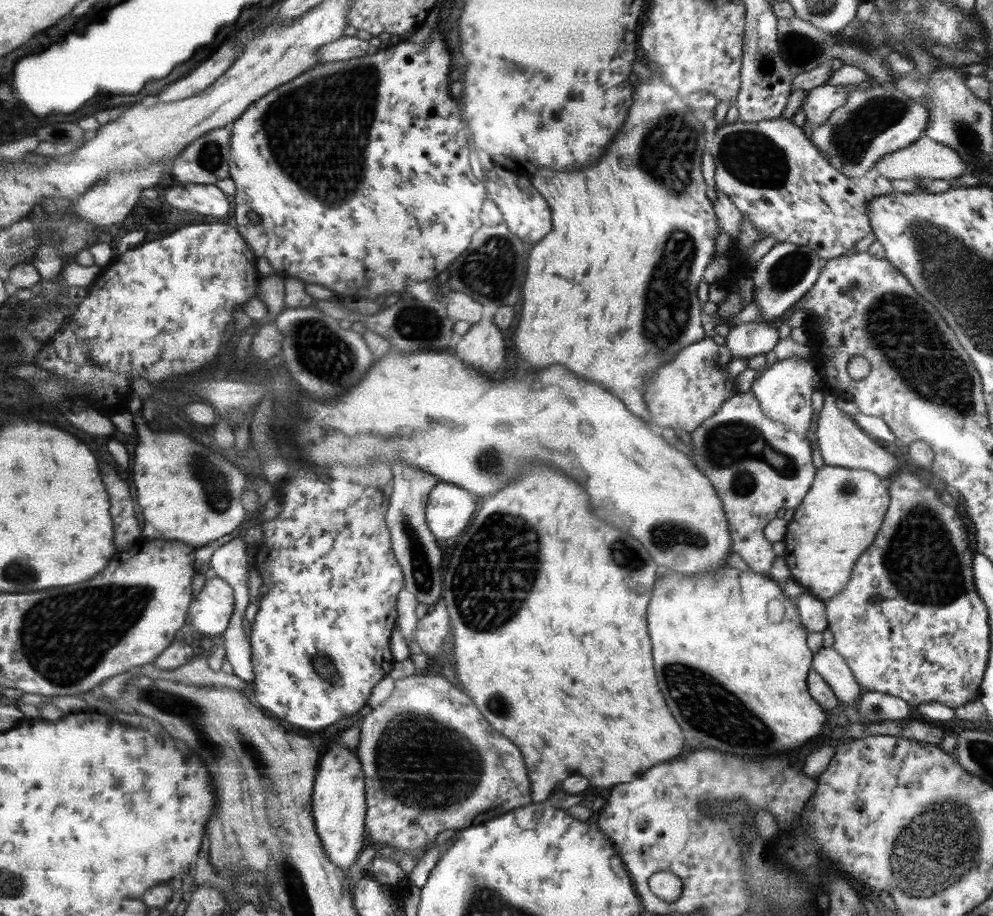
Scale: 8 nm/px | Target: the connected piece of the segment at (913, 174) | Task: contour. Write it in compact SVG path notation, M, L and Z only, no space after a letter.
M924 134L914 141L912 145L904 149L898 149L892 154L887 154L876 163L875 168L880 172L880 176L885 176L890 181L916 178L929 182L935 178L942 178L949 182L953 178L964 176L967 173L967 164L956 151L930 139Z

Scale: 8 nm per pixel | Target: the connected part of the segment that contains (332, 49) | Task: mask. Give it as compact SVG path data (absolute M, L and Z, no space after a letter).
M344 35L342 38L320 47L317 52L317 65L363 57L372 50L373 48L367 40L361 40L357 36Z

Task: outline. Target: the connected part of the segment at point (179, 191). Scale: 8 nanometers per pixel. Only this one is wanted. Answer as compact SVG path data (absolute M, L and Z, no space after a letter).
M170 181L170 184L174 184L174 186L170 186L166 190L166 200L175 209L212 214L212 216L218 216L218 218L224 218L230 210L230 202L228 202L226 194L215 184L190 184L190 182L184 184L176 181Z

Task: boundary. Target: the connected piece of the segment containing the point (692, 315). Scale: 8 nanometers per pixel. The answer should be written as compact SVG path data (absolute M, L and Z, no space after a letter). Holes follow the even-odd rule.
M653 72L652 78L648 82L641 83L640 86L634 87L634 104L630 106L630 112L626 116L625 121L623 122L621 130L618 132L618 136L612 140L612 144L608 146L608 154L604 158L600 158L598 162L593 162L592 164L586 165L586 168L582 170L572 170L572 172L552 172L552 170L542 169L537 170L532 176L530 176L531 183L534 185L534 188L544 197L544 200L548 203L550 208L550 214L552 216L552 230L550 234L546 234L546 238L542 238L540 242L532 244L532 252L528 256L528 272L526 272L526 282L524 282L524 304L522 304L522 318L520 318L520 324L516 326L516 331L514 332L514 346L517 352L520 352L520 355L528 364L530 368L528 371L536 372L538 369L546 369L546 366L550 364L562 364L566 366L570 372L574 372L578 378L584 378L585 381L593 382L595 385L601 386L606 392L613 394L616 398L620 398L626 408L632 413L635 414L638 418L641 418L646 424L652 425L651 416L646 406L646 401L644 398L645 393L645 384L649 379L649 376L653 373L654 369L658 367L667 365L678 352L682 351L686 346L692 344L693 342L698 342L705 337L704 329L702 329L702 324L705 320L705 316L701 313L702 302L700 302L697 290L700 284L700 281L704 280L704 270L706 270L706 265L716 257L716 252L714 249L714 243L716 242L716 237L718 236L718 225L716 224L716 214L713 208L713 202L708 199L706 196L706 183L703 179L703 172L701 171L701 161L703 160L703 152L705 149L705 135L704 135L704 125L701 121L698 120L698 117L695 117L690 108L682 102L682 98L678 96L678 93L674 92L672 86L668 86L666 82L663 81L661 74L659 72ZM608 178L614 178L612 184L608 186Z

